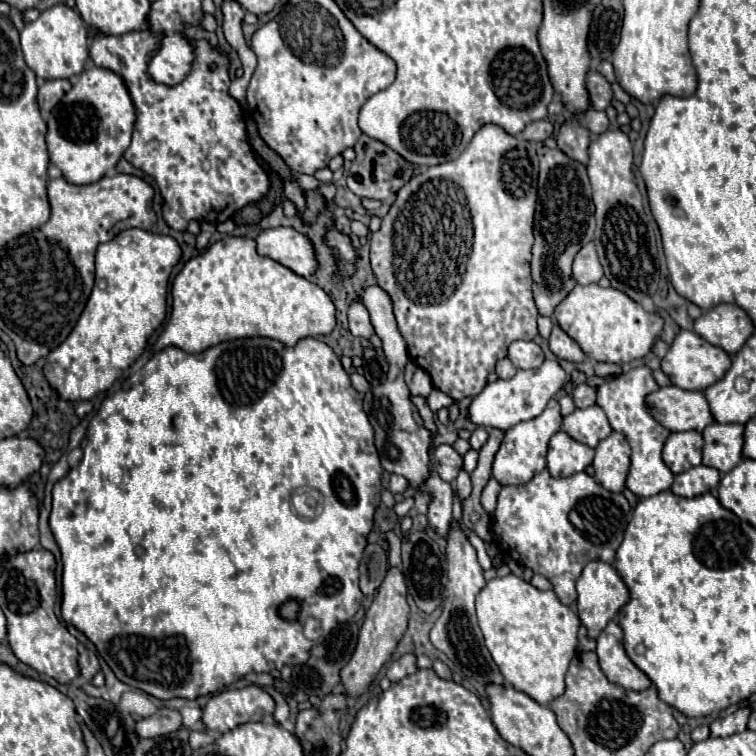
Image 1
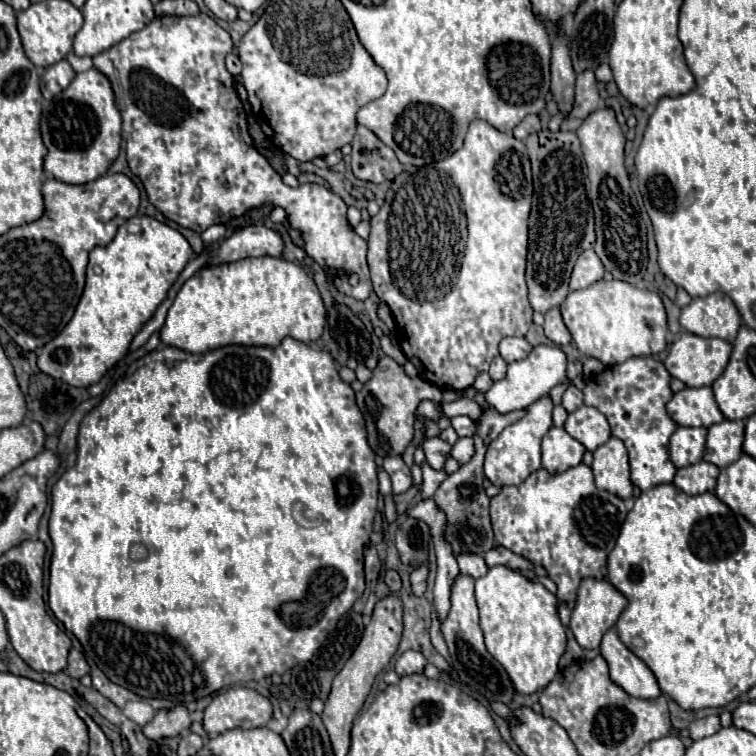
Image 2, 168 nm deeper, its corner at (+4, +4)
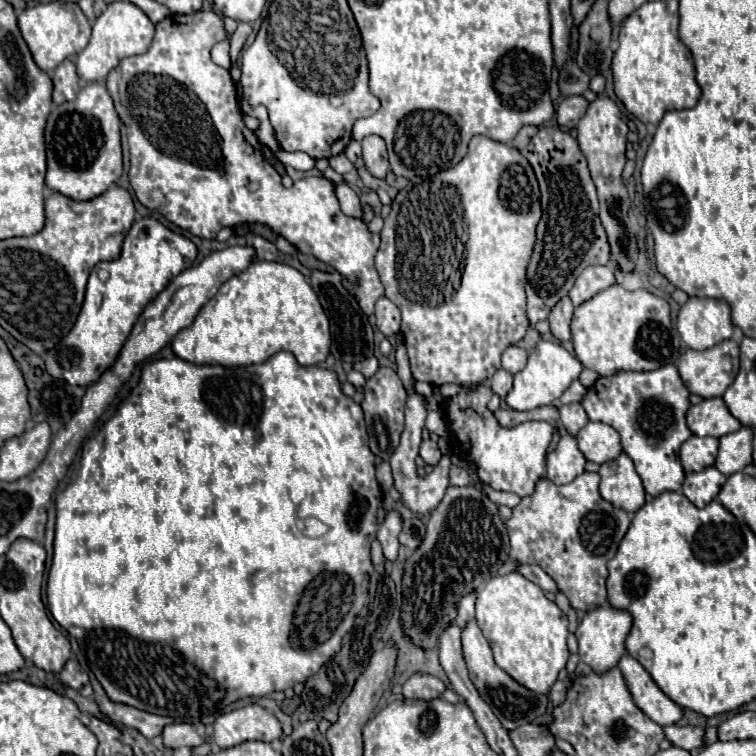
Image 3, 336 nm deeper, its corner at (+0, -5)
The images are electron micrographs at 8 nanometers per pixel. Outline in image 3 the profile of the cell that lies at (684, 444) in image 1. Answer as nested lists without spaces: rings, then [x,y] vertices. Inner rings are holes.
[[[690,436],[680,446],[680,462],[684,466],[684,472],[700,472],[708,466],[714,466],[718,452],[718,440],[712,436]]]

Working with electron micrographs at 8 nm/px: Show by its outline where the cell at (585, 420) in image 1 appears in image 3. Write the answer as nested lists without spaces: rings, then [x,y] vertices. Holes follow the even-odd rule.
[[[588,422],[576,434],[576,442],[586,460],[596,464],[614,460],[622,452],[618,432],[604,422]]]

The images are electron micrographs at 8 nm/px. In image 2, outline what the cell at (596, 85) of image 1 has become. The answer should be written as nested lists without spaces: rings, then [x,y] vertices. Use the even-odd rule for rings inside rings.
[[[584,71],[576,77],[576,93],[570,117],[588,117],[600,105],[600,95],[596,89],[596,77],[592,71]]]

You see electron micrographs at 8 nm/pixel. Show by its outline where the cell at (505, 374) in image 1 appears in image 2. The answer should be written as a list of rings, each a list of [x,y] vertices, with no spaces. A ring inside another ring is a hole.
[[[494,357],[494,361],[490,363],[490,371],[488,371],[488,375],[492,377],[492,381],[500,381],[500,379],[504,379],[504,375],[506,375],[506,361],[504,361],[502,357]]]

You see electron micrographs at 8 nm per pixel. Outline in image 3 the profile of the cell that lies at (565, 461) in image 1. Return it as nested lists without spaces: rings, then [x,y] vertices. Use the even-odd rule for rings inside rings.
[[[564,434],[556,444],[556,448],[548,454],[546,476],[554,484],[568,484],[584,472],[584,464],[586,464],[586,458],[576,448],[576,438],[570,434]]]

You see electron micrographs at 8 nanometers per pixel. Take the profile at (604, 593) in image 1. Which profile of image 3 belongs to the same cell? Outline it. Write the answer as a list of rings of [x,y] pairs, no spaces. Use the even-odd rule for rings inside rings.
[[[598,606],[598,608],[586,612],[586,616],[582,618],[582,622],[578,624],[578,630],[576,630],[580,660],[586,662],[588,666],[592,666],[596,672],[604,672],[604,670],[616,666],[620,656],[626,652],[624,640],[630,632],[630,626],[632,626],[632,616],[626,610],[618,610],[612,606]]]

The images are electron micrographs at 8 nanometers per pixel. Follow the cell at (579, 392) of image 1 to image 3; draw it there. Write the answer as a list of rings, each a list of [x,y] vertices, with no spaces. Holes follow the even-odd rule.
[[[574,402],[574,404],[566,404],[566,406],[560,406],[560,420],[564,424],[564,428],[570,432],[570,434],[576,434],[586,422],[588,422],[588,416],[586,416],[586,410],[582,408],[582,404]]]

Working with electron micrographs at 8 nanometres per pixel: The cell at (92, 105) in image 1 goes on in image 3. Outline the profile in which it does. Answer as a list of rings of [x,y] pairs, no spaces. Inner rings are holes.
[[[88,82],[78,92],[74,102],[52,106],[44,136],[48,156],[48,188],[72,200],[90,200],[94,196],[100,196],[122,176],[120,118],[102,82]]]

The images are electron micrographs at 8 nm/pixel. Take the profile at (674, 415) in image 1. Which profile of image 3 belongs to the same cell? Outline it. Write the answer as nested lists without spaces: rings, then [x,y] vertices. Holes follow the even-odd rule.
[[[708,398],[686,412],[686,424],[696,436],[720,438],[728,432],[736,432],[742,424],[728,412],[722,398]]]

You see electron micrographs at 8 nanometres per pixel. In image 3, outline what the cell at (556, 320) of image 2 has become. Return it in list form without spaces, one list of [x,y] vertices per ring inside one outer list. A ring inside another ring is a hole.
[[[564,296],[564,300],[560,300],[552,308],[552,312],[548,316],[550,332],[560,342],[568,342],[570,340],[570,318],[572,318],[572,312],[574,312],[574,306],[572,306],[570,298]]]

